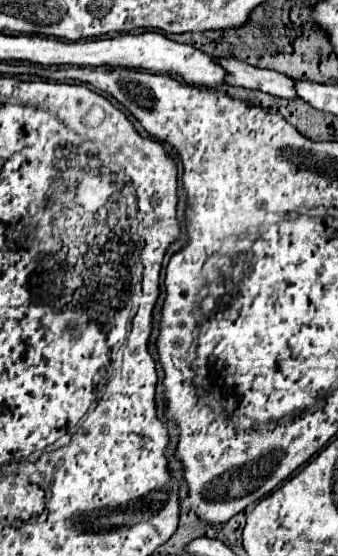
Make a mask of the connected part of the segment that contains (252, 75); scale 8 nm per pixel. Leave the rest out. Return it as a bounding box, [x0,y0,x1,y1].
[214,57,296,99]

